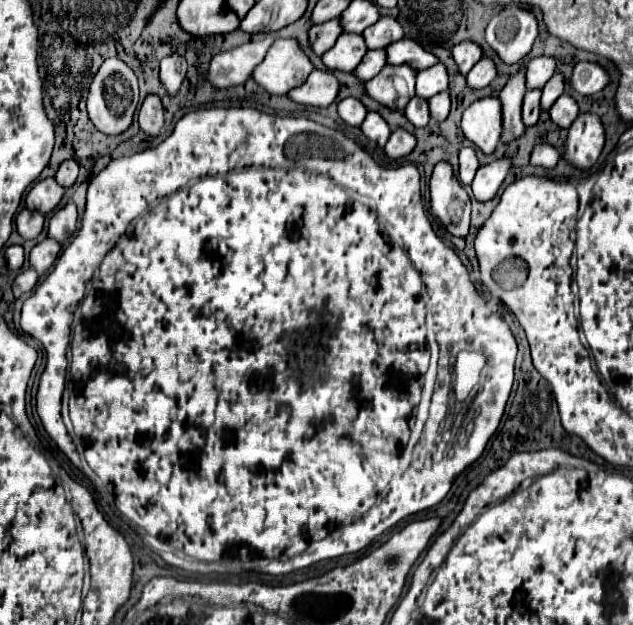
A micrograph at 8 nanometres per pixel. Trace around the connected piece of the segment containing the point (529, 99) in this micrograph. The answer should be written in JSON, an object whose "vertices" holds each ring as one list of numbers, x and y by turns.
{"vertices":[[530,90,524,96,524,108,522,108,522,120,526,126,534,126,540,116,540,90]]}

